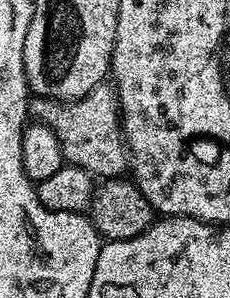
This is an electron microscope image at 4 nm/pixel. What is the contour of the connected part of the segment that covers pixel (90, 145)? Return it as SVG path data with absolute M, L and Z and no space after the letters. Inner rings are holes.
M97 86L85 93L85 97L72 103L31 97L27 100L27 113L34 122L44 123L53 129L53 133L57 133L57 141L61 141L61 153L70 166L85 169L92 177L103 181L128 174L129 152L127 141L123 138L123 120L114 86Z

